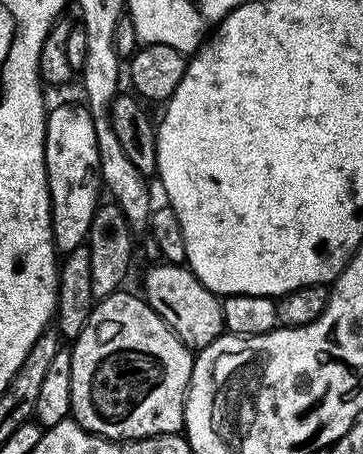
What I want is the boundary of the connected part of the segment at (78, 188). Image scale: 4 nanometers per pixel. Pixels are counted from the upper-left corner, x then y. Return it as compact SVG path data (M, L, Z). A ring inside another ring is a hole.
M59 105L47 114L45 167L51 196L51 230L55 248L63 255L72 253L86 242L93 215L101 204L99 152L97 135L93 131L94 122L90 115L79 117L79 109L75 105Z

